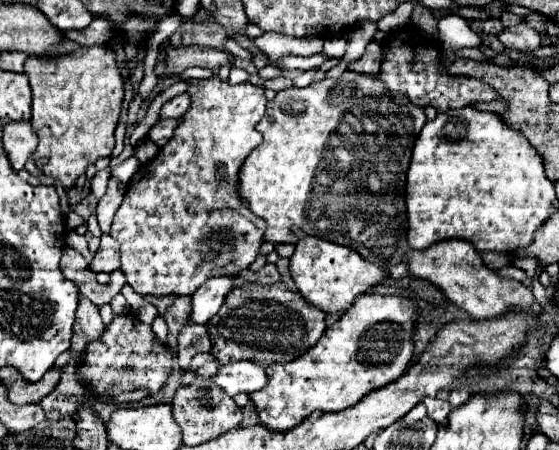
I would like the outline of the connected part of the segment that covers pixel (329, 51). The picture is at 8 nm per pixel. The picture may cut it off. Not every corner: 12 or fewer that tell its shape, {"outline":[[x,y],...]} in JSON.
{"outline":[[334,35],[324,41],[322,53],[342,57],[346,37]]}

